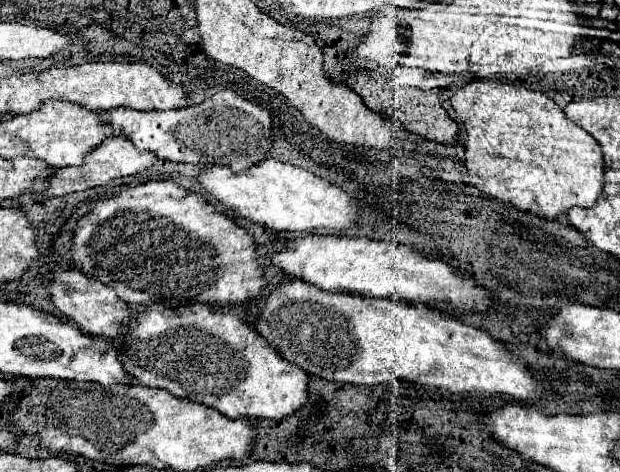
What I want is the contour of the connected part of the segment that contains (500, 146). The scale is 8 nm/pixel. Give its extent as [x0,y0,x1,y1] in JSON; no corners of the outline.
[452,79,604,219]

